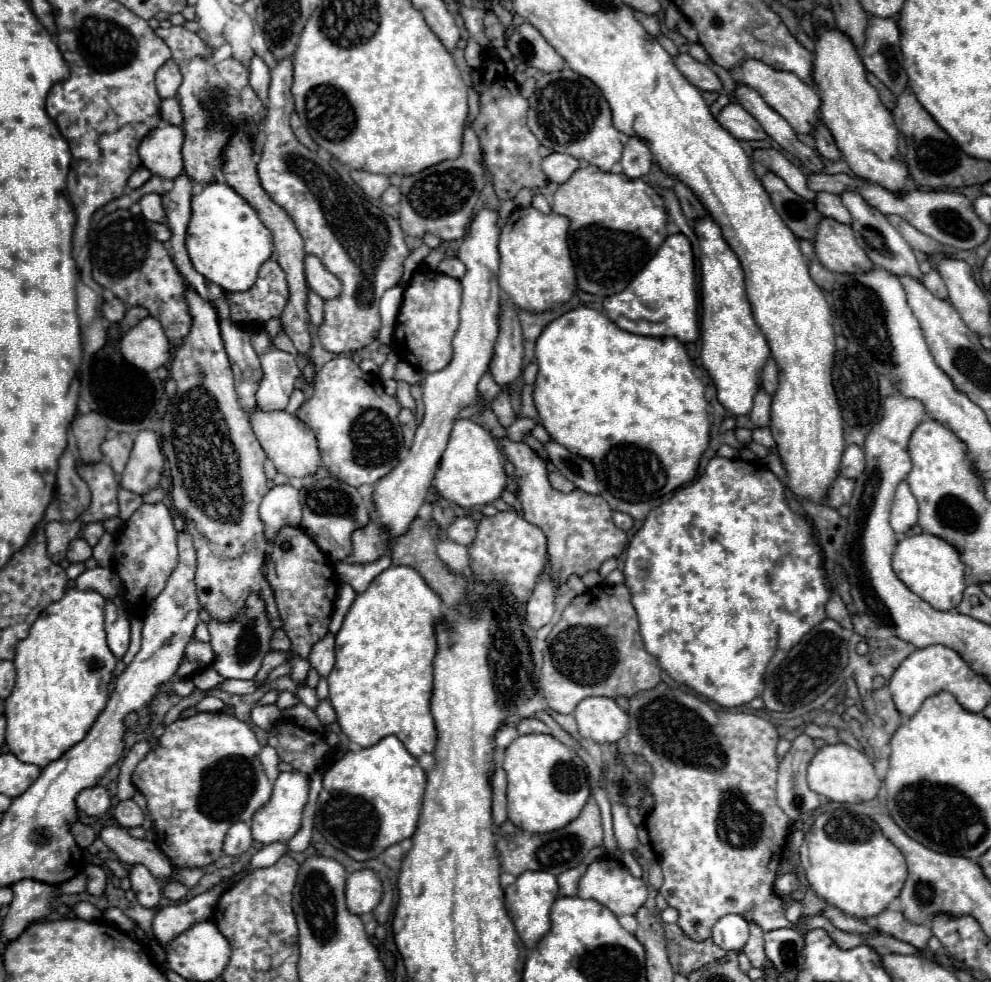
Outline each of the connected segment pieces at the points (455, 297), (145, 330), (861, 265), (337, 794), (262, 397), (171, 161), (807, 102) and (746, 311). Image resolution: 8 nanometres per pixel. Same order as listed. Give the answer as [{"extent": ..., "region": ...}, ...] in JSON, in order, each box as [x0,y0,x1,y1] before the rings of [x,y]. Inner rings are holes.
[{"extent":[392,264,462,372],"region":[[[420,264],[404,288],[404,300],[396,318],[392,348],[400,360],[414,366],[418,372],[436,372],[452,360],[452,338],[458,330],[458,308],[462,286],[460,280],[430,270]]]},{"extent":[120,316,170,372],"region":[[[152,316],[140,320],[120,340],[122,356],[144,372],[152,372],[170,360],[170,342]]]},{"extent":[814,218,874,272],"region":[[[832,218],[820,222],[814,248],[818,260],[832,272],[868,272],[874,268],[872,260],[856,244],[852,228]]]},{"extent":[318,736,426,860],"region":[[[386,736],[370,748],[360,748],[356,752],[350,750],[338,758],[324,774],[324,790],[330,794],[330,798],[324,802],[324,806],[320,806],[322,818],[318,830],[334,848],[346,852],[354,860],[370,860],[380,856],[388,846],[398,844],[416,832],[422,796],[426,790],[426,772],[396,736]]]},{"extent":[250,326,300,410],"region":[[[264,326],[250,330],[250,342],[260,358],[264,372],[256,392],[258,406],[262,410],[284,410],[294,390],[294,380],[300,376],[296,358],[284,350],[278,350]]]},{"extent":[138,124,184,180],"region":[[[160,124],[140,144],[138,154],[142,164],[156,176],[174,180],[184,172],[182,164],[184,130],[172,124]]]},{"extent":[730,60,822,134],"region":[[[746,60],[740,68],[732,70],[730,72],[732,78],[736,82],[742,82],[754,90],[760,92],[760,96],[766,100],[766,104],[770,108],[774,108],[782,118],[788,120],[788,124],[798,132],[798,134],[810,134],[814,132],[818,120],[820,120],[820,106],[822,106],[822,100],[816,92],[816,88],[804,84],[796,74],[792,72],[778,72],[758,60]]]},{"extent":[694,216,770,416],"region":[[[706,216],[696,220],[694,232],[700,242],[702,268],[702,352],[700,360],[714,380],[718,402],[734,416],[750,414],[752,400],[758,392],[760,370],[764,368],[770,348],[754,322],[750,302],[744,290],[744,270],[738,256],[728,248],[718,224]]]}]

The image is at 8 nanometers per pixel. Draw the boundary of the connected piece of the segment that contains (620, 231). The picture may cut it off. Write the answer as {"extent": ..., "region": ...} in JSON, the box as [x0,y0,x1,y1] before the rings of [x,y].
{"extent":[552,166,666,296],"region":[[[596,166],[578,168],[554,192],[552,212],[570,220],[570,256],[576,264],[578,288],[598,296],[622,292],[652,260],[666,234],[666,208],[656,190],[644,180],[608,174]]]}

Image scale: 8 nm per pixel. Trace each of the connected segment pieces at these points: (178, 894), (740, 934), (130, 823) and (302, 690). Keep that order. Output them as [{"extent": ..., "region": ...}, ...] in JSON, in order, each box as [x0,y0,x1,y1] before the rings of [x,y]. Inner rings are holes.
[{"extent":[162,882,188,902],"region":[[[168,882],[162,892],[164,892],[166,898],[170,898],[170,900],[176,902],[176,900],[182,900],[188,894],[188,888],[182,882]]]},{"extent":[712,914,748,952],"region":[[[728,914],[714,926],[712,940],[726,952],[742,950],[748,940],[748,922],[738,914]]]},{"extent":[114,800,144,828],"region":[[[134,800],[118,802],[114,816],[116,816],[118,824],[124,828],[136,828],[136,826],[142,826],[142,822],[144,822],[144,812],[140,810],[140,806]]]},{"extent":[296,682,318,708],"region":[[[302,682],[302,684],[298,686],[296,696],[300,698],[300,702],[304,702],[304,704],[306,704],[306,706],[310,706],[310,708],[316,708],[316,704],[318,704],[316,690],[314,690],[314,688],[310,688],[306,682]]]}]

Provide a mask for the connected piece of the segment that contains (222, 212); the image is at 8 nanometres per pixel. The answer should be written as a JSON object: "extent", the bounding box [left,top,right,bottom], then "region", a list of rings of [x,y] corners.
{"extent":[186,184,272,292],"region":[[[228,184],[202,186],[192,198],[192,218],[186,232],[186,250],[192,266],[224,292],[244,292],[256,278],[260,266],[272,256],[272,234],[260,222],[256,210]]]}

